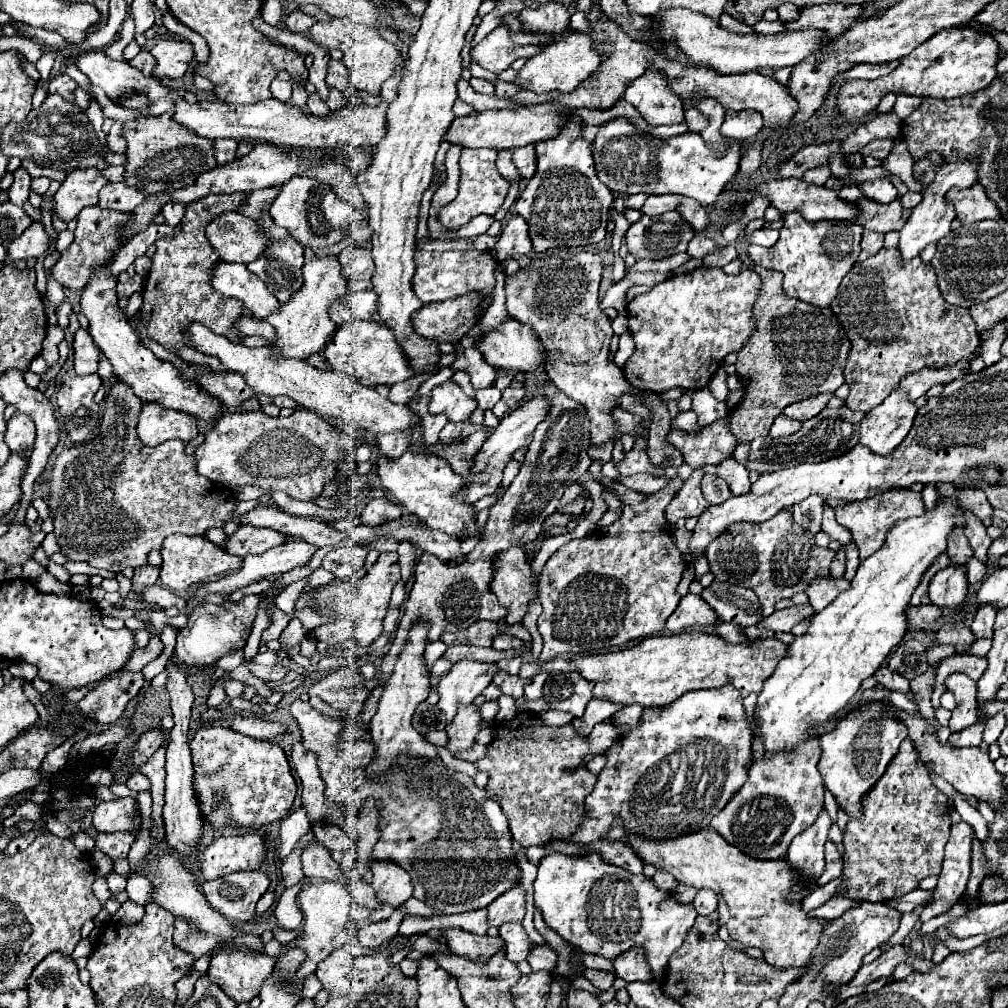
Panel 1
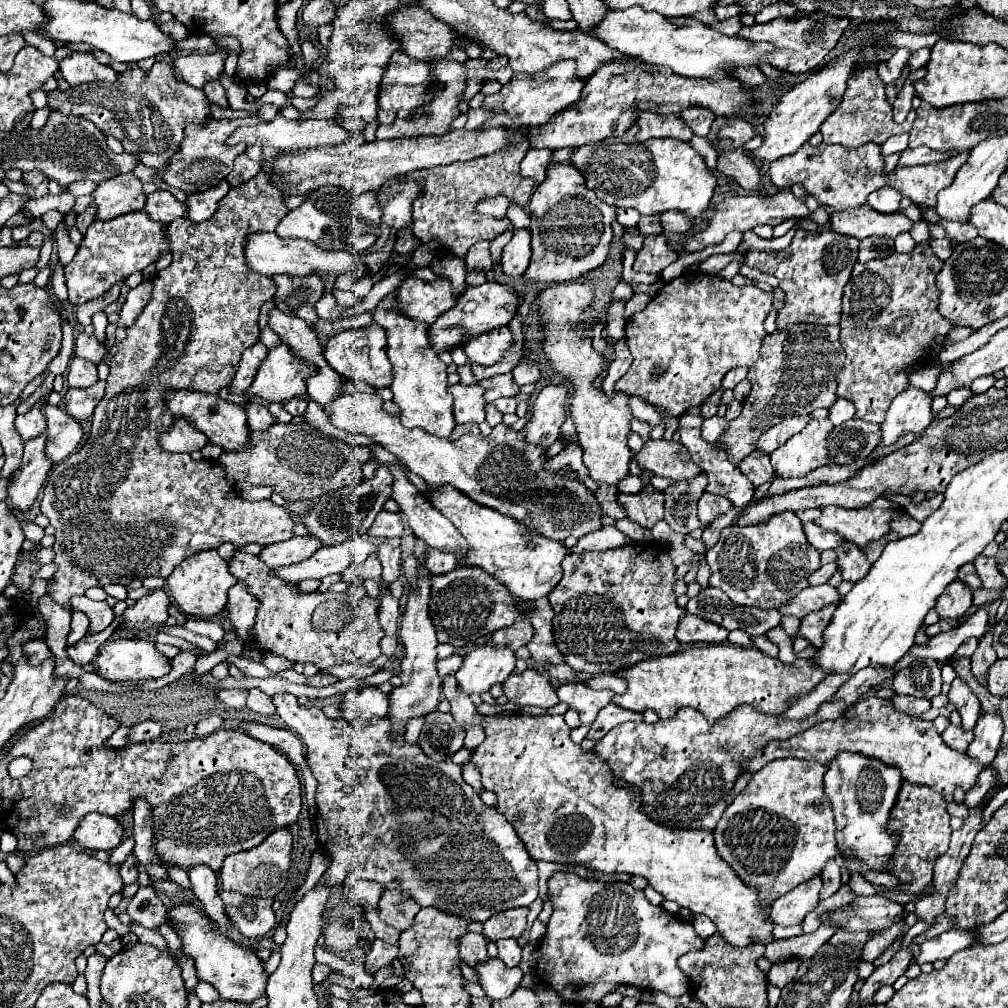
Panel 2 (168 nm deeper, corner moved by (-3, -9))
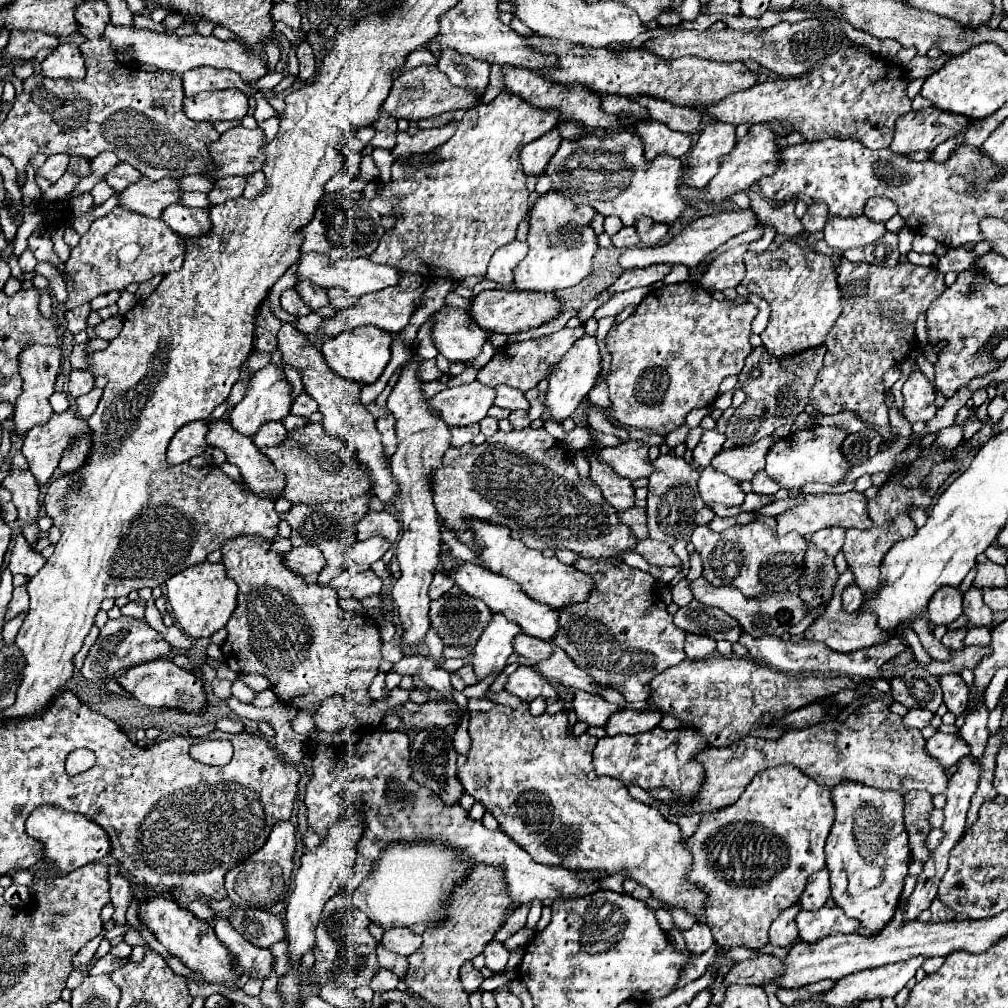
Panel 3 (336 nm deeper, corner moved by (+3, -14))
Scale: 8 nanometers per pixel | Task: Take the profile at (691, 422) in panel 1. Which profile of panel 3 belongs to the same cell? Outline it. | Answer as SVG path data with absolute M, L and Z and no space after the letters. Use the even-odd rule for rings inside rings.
M705 467L699 479L699 493L705 503L723 503L727 507L739 507L745 499L739 483L731 477L715 471L713 467Z

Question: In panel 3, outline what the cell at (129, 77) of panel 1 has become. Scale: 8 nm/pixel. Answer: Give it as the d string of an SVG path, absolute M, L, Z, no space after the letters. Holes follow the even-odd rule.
M59 45L55 47L47 59L41 63L41 73L45 77L69 77L69 79L83 79L85 63L77 45Z

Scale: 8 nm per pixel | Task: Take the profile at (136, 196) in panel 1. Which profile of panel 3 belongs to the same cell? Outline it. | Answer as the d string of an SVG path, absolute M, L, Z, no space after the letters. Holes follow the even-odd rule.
M171 205L163 211L161 219L183 237L199 237L211 231L209 209L195 209L185 205Z

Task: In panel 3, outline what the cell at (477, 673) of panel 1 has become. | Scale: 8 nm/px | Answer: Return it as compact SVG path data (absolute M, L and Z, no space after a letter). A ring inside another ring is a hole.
M493 613L469 659L479 679L485 679L489 673L501 673L505 669L507 657L515 651L513 639L517 633L521 633L517 623L509 621L501 613Z

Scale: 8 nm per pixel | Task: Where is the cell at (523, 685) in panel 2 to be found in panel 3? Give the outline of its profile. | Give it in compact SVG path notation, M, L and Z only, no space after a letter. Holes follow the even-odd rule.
M519 665L519 669L509 675L509 683L505 689L517 695L521 701L531 703L539 695L549 695L549 681L535 667Z

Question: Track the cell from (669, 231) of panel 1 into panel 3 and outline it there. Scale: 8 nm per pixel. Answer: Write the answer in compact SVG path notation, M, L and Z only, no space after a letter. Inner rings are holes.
M659 265L659 267L645 267L643 271L625 271L611 287L611 293L629 291L633 287L649 287L657 281L663 281L671 271L671 265Z

